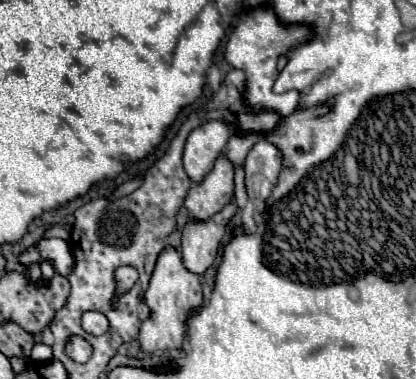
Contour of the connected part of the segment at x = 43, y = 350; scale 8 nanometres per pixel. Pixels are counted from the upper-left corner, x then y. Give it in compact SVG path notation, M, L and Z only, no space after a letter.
M36 343L34 349L32 349L32 357L30 359L38 361L38 363L48 363L52 359L52 347L48 347L44 343Z

